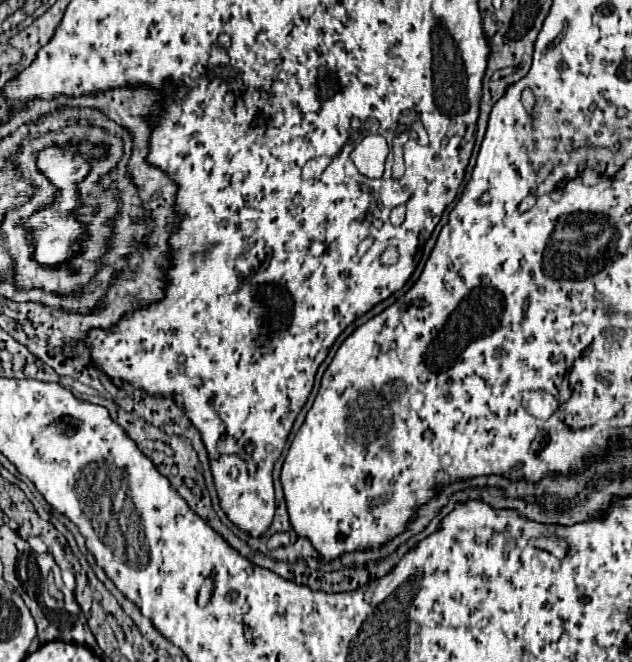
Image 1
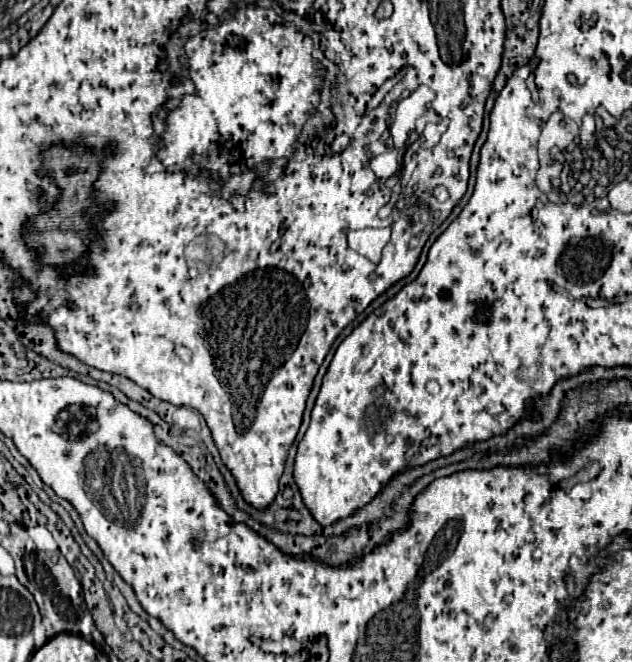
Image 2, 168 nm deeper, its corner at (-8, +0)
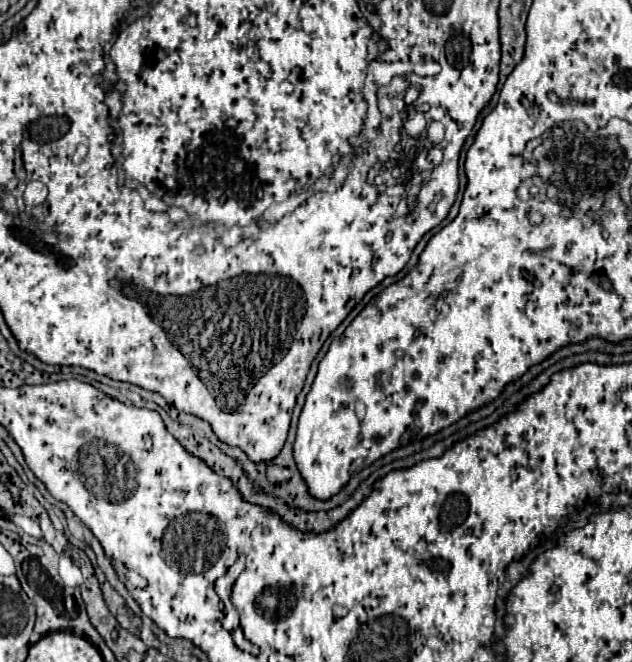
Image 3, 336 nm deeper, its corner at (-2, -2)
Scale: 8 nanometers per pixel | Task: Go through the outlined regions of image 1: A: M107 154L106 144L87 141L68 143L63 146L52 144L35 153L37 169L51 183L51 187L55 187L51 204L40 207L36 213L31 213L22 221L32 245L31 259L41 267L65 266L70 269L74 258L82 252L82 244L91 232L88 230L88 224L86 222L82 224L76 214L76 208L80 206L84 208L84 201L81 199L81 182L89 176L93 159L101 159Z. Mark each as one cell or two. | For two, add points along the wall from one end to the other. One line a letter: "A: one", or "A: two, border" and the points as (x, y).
A: one

